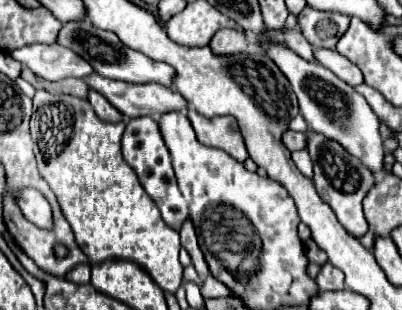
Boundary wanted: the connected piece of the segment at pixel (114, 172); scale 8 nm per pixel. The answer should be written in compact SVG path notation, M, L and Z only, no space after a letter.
M36 90L30 134L32 140L36 142L34 154L38 160L38 170L40 176L54 190L62 206L62 212L74 230L78 246L90 258L92 264L110 258L132 260L138 266L142 266L164 292L174 294L182 284L182 264L178 260L180 238L174 228L168 228L168 224L164 224L154 200L150 200L150 196L144 192L136 172L128 166L128 162L122 156L120 140L124 134L124 124L126 124L124 120L116 124L100 120L88 100L80 100L76 96L64 96L64 94L56 96L44 90Z

